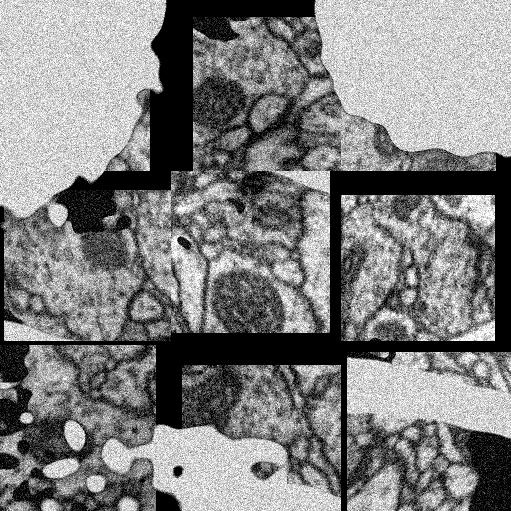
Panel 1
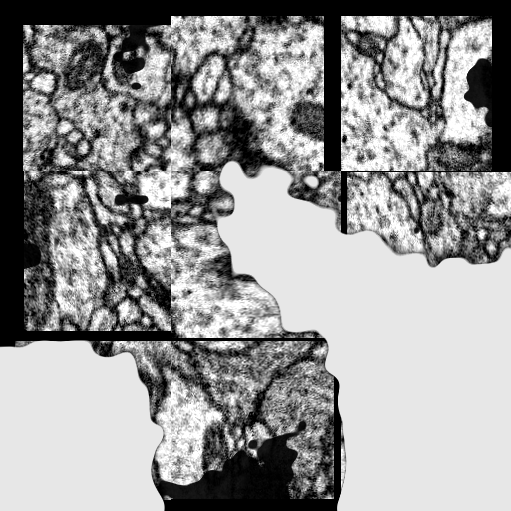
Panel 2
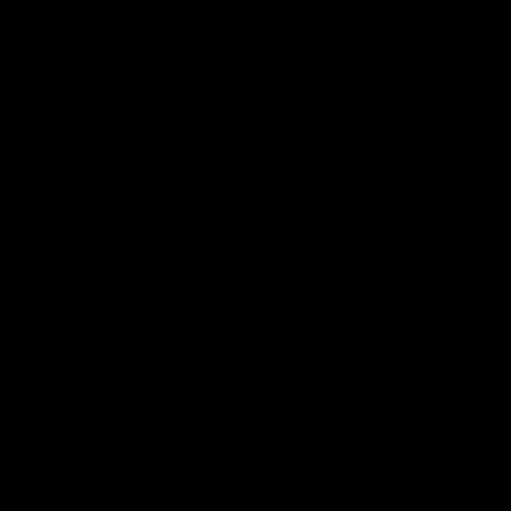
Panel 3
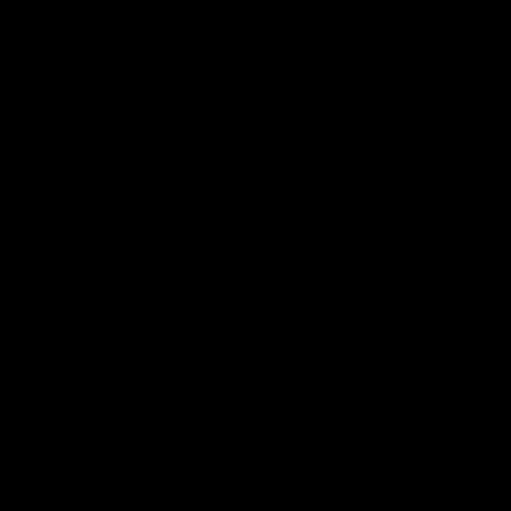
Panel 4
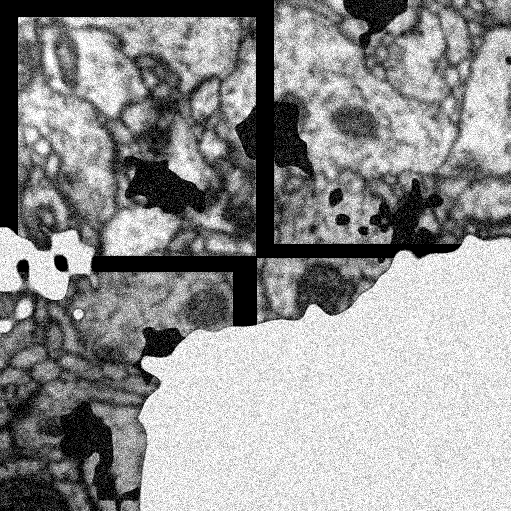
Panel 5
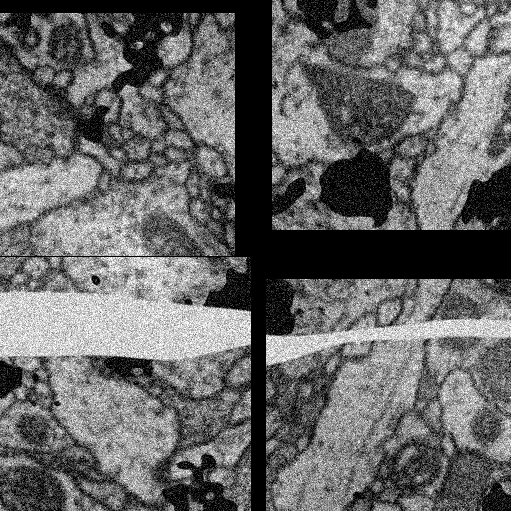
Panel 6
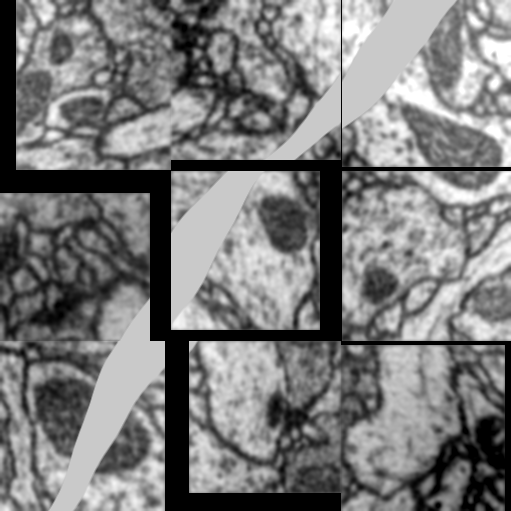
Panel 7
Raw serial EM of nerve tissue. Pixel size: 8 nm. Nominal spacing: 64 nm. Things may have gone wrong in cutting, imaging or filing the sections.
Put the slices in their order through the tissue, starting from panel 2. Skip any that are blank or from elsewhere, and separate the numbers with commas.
2, 5, 1, 7, 6

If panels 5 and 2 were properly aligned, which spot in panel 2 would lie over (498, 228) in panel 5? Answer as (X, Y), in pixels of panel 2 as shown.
(510, 231)

